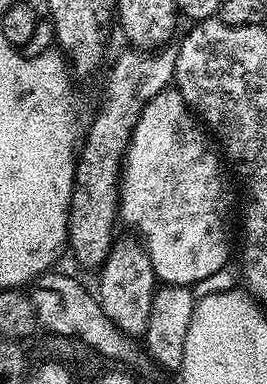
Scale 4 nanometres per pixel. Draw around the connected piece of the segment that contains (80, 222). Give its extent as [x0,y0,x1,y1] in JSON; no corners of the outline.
[67,48,177,270]

